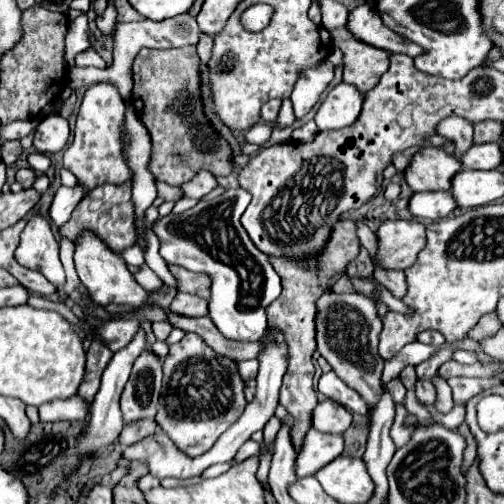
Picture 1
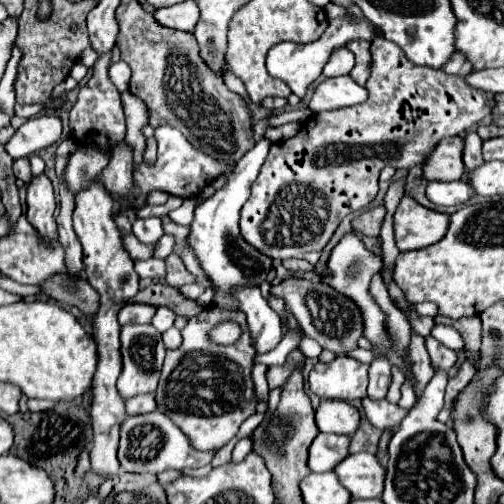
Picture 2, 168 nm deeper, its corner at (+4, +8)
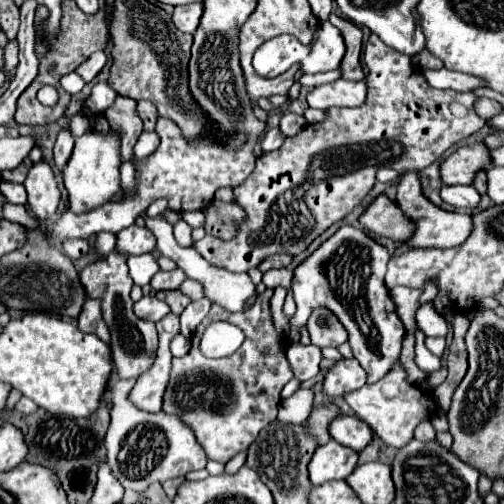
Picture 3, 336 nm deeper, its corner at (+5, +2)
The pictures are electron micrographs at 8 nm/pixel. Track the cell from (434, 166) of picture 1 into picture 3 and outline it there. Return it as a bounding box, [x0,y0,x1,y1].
[440,142,490,184]

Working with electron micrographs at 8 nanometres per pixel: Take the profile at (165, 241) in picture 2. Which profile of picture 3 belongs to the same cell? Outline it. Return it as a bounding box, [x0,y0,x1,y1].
[174,220,192,246]

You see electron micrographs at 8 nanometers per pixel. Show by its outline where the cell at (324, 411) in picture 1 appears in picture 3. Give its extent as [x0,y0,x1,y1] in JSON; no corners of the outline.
[330,416,372,452]

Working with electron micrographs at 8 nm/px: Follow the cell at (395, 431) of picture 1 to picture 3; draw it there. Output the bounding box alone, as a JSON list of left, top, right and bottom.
[344,362,436,450]

